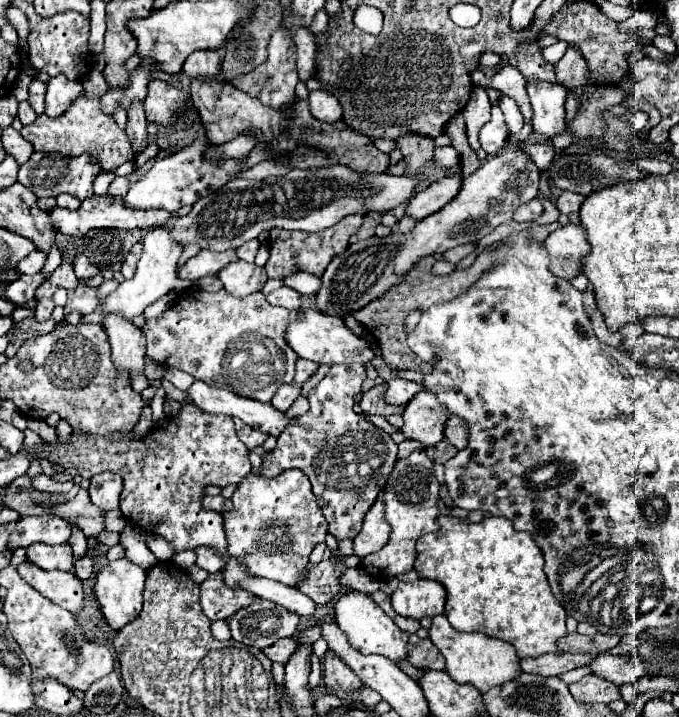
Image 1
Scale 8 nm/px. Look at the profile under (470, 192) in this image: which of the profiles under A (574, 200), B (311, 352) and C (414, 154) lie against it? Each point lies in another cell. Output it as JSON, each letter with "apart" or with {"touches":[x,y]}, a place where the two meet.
{"A":"apart","B":{"touches":[329,314]},"C":"apart"}

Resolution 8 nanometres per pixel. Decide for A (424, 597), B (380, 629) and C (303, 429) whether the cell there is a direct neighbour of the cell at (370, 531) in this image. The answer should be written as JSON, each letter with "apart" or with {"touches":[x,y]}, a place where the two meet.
{"A":"apart","B":"apart","C":{"touches":[366,514]}}

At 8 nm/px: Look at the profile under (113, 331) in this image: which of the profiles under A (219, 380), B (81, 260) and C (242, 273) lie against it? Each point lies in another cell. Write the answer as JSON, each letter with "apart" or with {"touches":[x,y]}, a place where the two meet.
{"A":{"touches":[145,342]},"B":"apart","C":"apart"}

